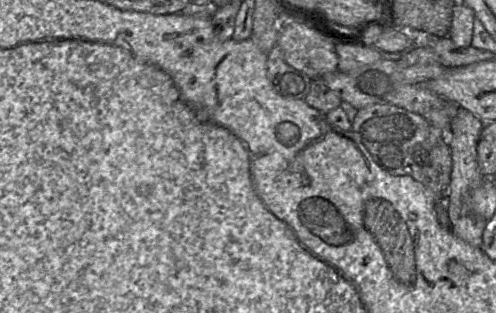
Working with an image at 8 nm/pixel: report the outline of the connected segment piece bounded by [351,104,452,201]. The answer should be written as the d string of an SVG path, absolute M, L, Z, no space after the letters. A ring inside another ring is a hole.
M373 104L358 109L351 124L351 130L360 136L373 160L383 170L392 175L410 176L423 184L437 201L445 201L451 180L451 151L440 131L423 116L390 104Z

